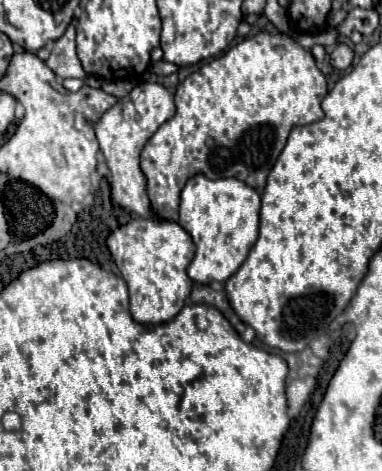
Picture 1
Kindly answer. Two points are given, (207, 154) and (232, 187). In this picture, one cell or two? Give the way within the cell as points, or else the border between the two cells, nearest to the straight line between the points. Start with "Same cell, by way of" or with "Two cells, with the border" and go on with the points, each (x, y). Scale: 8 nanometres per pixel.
Two cells, with the border (198, 174), (204, 174), (204, 176), (212, 180), (217, 180), (218, 178), (238, 178), (238, 180), (242, 180), (242, 182), (245, 182), (252, 188)

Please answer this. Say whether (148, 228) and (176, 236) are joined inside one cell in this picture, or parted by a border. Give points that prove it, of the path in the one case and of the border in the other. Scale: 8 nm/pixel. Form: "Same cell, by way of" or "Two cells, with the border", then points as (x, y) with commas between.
Same cell, by way of (172, 235)

